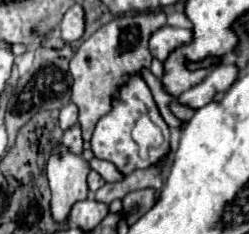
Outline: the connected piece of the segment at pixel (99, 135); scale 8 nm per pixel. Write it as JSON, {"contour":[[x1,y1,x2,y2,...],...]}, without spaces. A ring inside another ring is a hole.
{"contour":[[130,74,128,80,126,80,126,84,122,84,122,86,118,88,118,96,112,98,112,110,110,110,108,114,104,114,104,116,98,120,98,124,96,124,96,130,94,130,94,134,92,134,92,152,94,152,96,158,112,162,112,164,118,168,118,172,130,174,130,172,134,172,134,170,138,170,138,168,148,168,148,166,152,166,152,164,158,162,164,154,168,154,168,152,170,152,168,136,170,136,170,134,168,134,168,126,166,126,166,122,162,120,162,116,160,116,160,112,158,112,158,108,156,108,156,102,152,100,152,94,150,94,146,82,140,78,140,74],[142,114,148,114,150,120,152,120,152,122,162,130,162,134,164,134,162,146,148,150,148,158,140,158,140,156,138,156,138,144,136,144,136,142,132,140,132,136,130,136,130,130,132,130,134,122,136,122]]}

